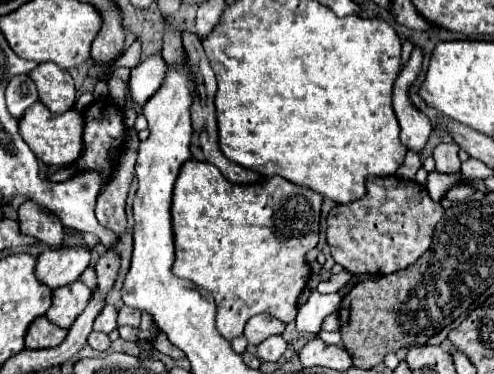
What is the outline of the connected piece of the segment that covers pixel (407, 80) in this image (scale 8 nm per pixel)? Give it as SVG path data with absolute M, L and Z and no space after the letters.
M414 48L410 60L406 62L406 66L402 68L400 76L394 82L394 112L402 128L400 142L416 154L424 150L428 136L432 132L430 120L422 112L418 112L408 100L408 86L416 80L420 66L422 66L422 52Z

